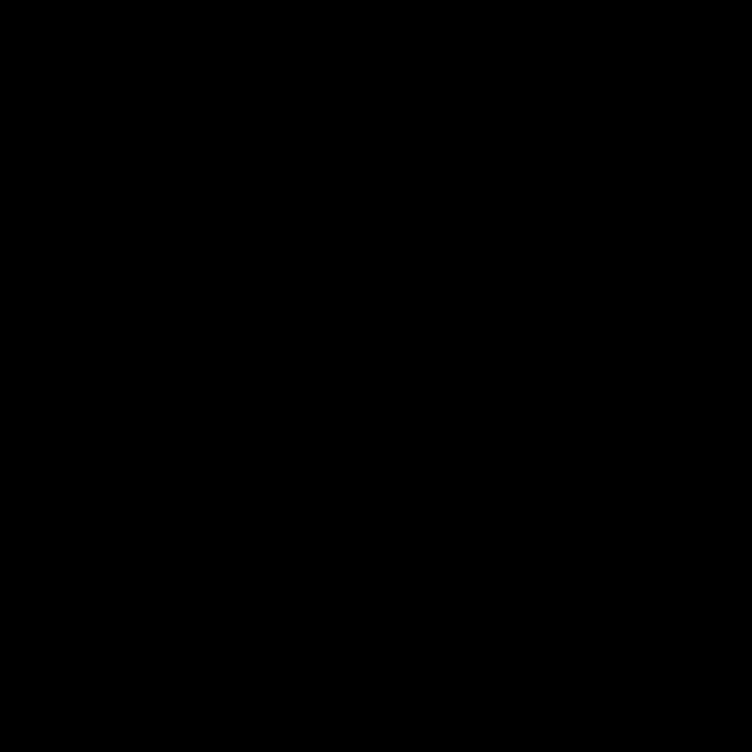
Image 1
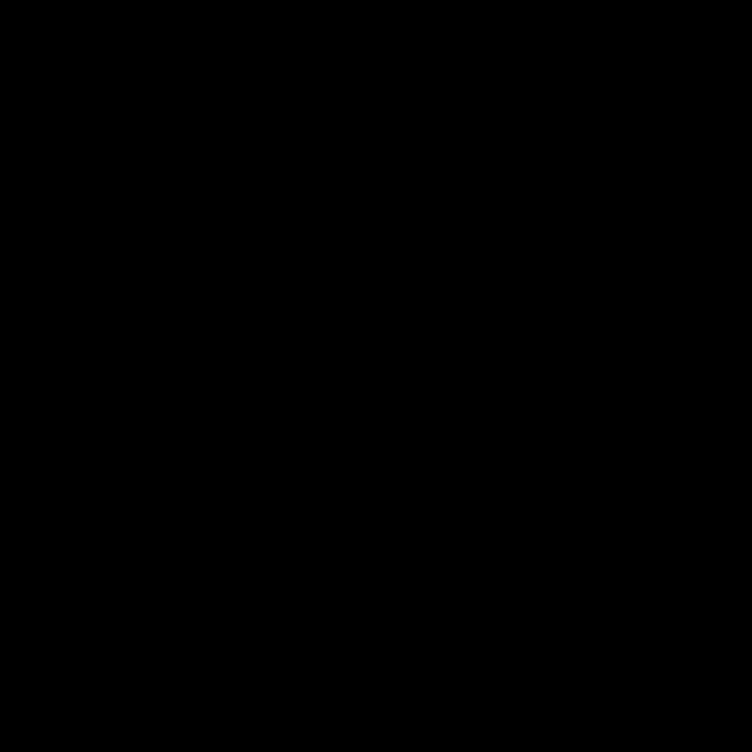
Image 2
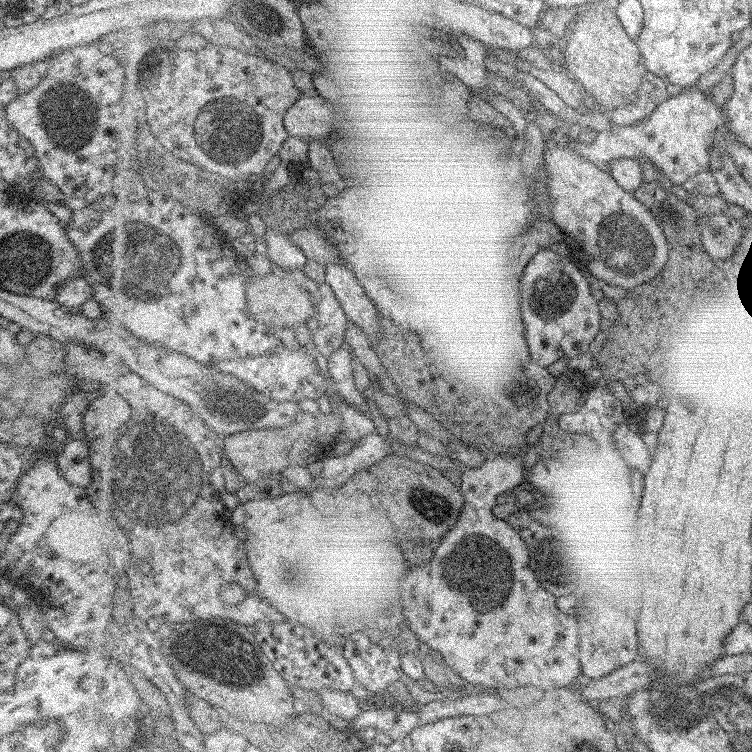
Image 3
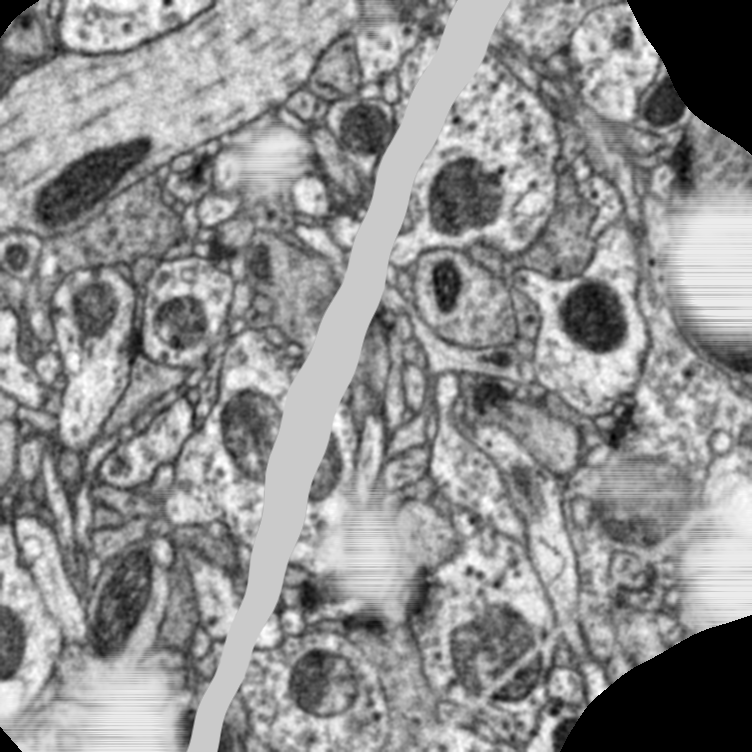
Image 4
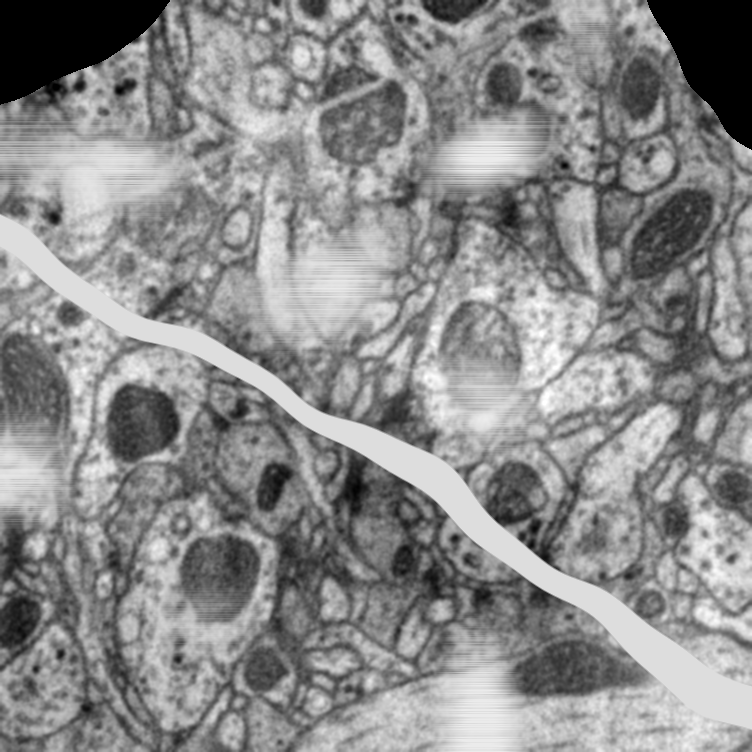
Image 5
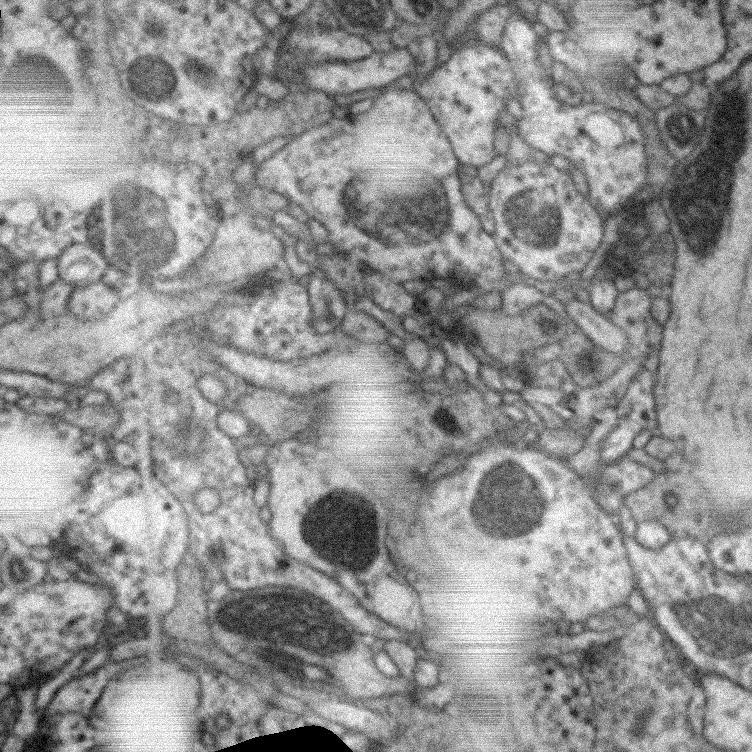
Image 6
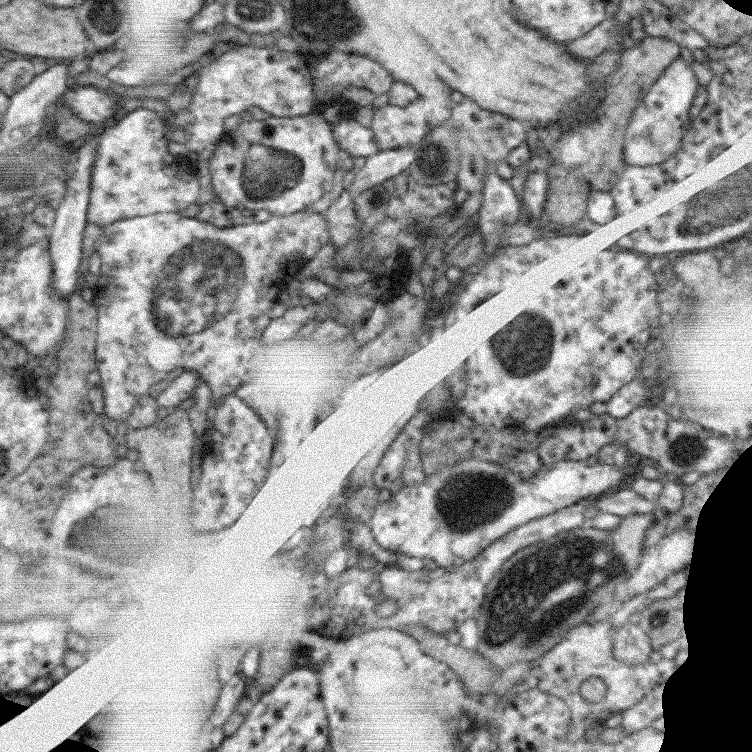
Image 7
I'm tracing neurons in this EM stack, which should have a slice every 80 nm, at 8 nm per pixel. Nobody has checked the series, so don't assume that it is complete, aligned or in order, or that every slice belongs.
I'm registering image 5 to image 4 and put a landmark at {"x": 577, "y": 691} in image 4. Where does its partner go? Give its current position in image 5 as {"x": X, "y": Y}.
{"x": 297, "y": 53}

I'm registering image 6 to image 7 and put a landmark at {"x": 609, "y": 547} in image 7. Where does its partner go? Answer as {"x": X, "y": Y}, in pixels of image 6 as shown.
{"x": 358, "y": 669}

